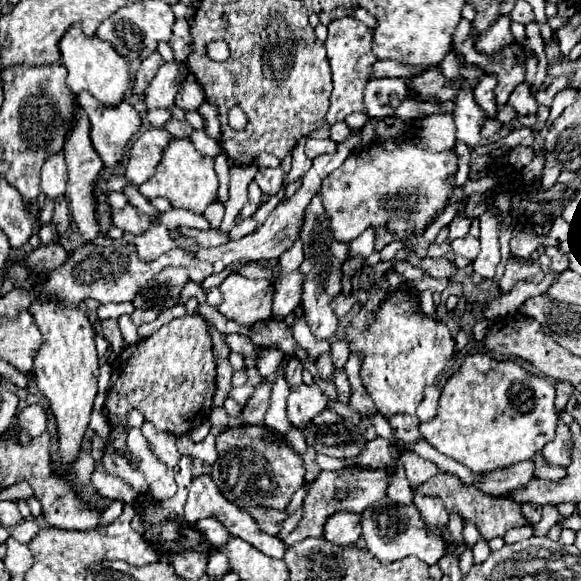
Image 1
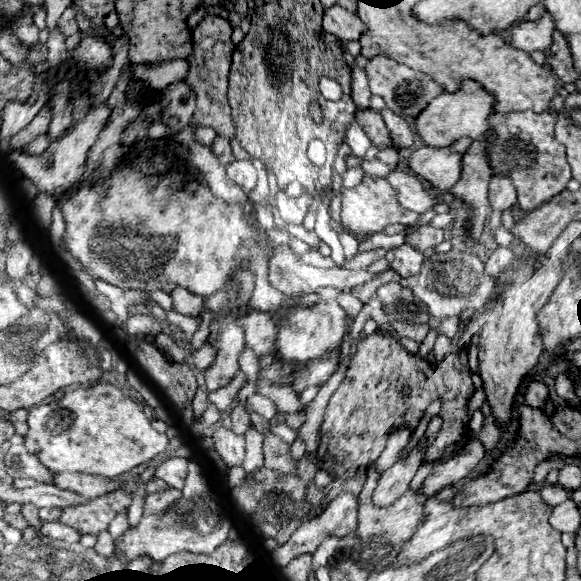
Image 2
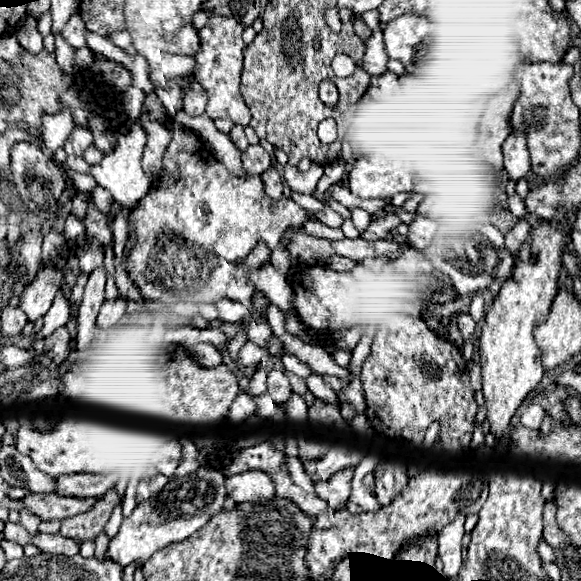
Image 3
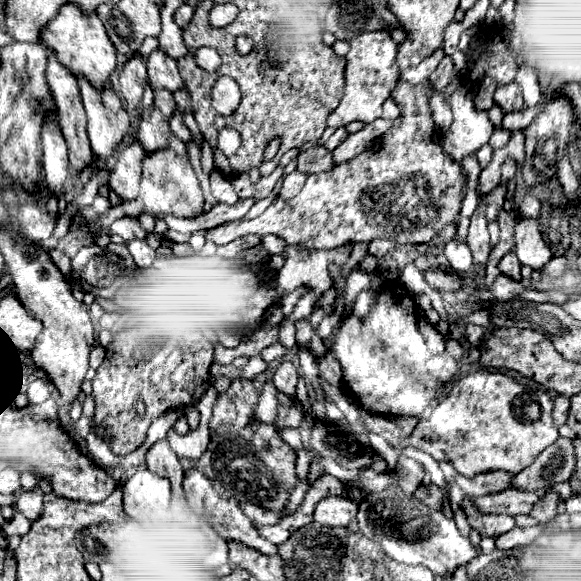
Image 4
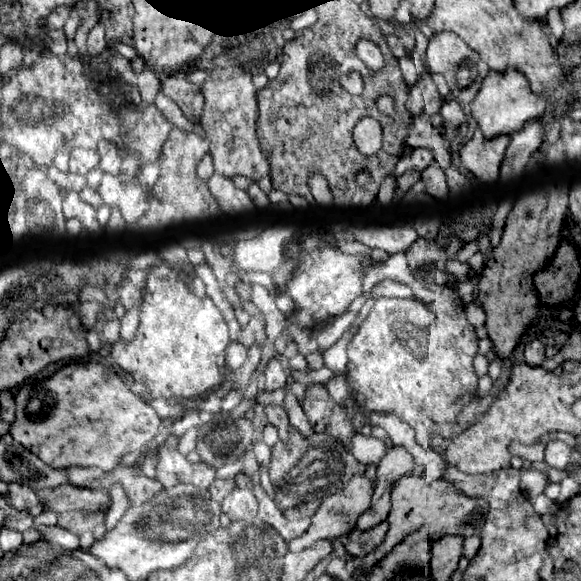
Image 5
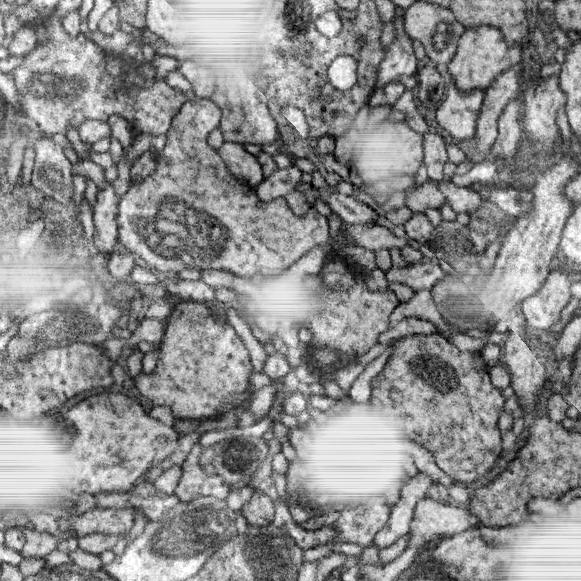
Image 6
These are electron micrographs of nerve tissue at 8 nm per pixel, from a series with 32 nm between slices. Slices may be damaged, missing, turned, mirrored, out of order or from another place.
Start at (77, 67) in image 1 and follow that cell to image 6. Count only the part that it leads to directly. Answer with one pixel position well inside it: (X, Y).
(482, 55)

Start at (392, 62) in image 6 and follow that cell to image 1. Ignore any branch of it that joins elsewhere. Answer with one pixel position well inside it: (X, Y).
(161, 92)

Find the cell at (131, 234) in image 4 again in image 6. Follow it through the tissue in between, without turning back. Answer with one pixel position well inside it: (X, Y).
(427, 197)

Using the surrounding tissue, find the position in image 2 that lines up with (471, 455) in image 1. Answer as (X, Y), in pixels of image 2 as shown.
(114, 463)

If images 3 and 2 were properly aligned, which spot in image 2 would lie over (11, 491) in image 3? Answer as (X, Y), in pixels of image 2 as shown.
(13, 484)

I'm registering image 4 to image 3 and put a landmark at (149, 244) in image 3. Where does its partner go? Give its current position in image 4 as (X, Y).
(432, 188)

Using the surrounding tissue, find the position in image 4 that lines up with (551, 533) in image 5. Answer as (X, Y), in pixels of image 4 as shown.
(12, 553)

